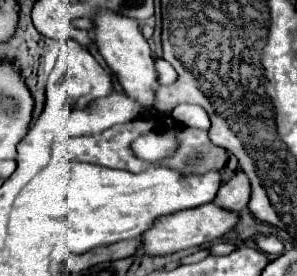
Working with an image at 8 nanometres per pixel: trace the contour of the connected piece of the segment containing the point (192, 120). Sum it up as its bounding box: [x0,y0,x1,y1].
[172,104,210,128]

